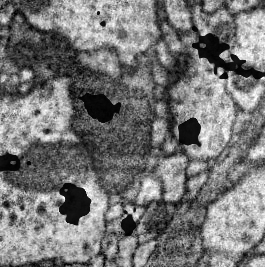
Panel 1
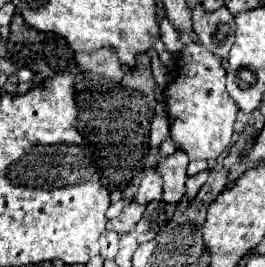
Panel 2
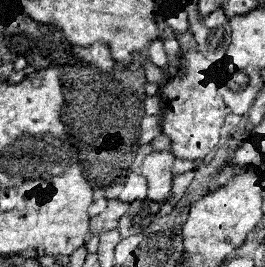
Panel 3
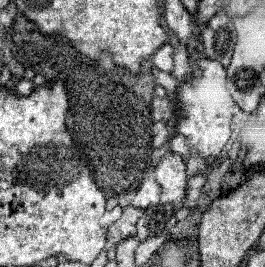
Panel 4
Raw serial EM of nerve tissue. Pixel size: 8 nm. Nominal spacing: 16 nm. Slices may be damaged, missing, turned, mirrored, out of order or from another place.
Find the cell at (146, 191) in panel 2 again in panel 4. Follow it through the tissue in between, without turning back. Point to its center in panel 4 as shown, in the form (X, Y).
(150, 192)

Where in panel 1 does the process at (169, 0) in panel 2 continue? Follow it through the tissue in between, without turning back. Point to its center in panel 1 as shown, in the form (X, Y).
(178, 13)

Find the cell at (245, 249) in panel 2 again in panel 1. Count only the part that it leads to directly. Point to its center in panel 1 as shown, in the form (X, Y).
(236, 222)

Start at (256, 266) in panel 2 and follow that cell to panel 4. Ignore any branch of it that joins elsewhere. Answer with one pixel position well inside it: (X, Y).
(263, 260)

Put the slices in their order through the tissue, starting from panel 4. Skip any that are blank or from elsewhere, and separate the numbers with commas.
4, 3, 1, 2

